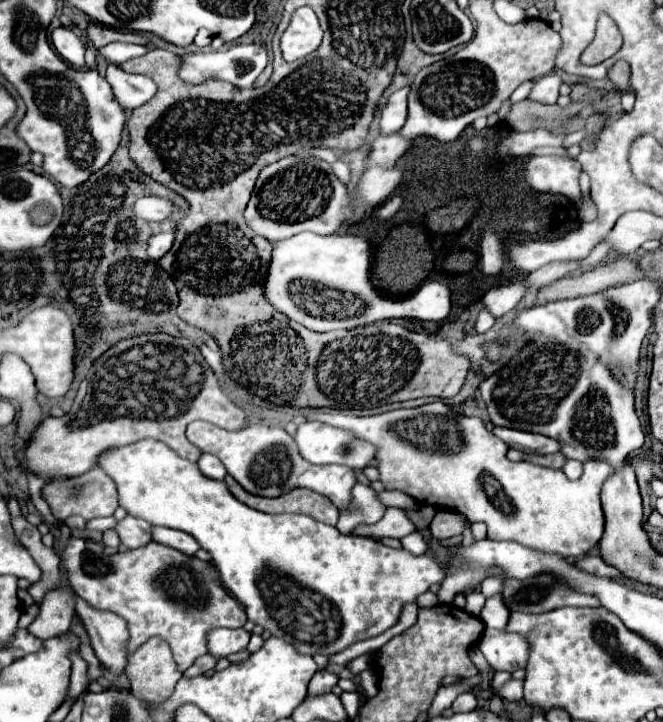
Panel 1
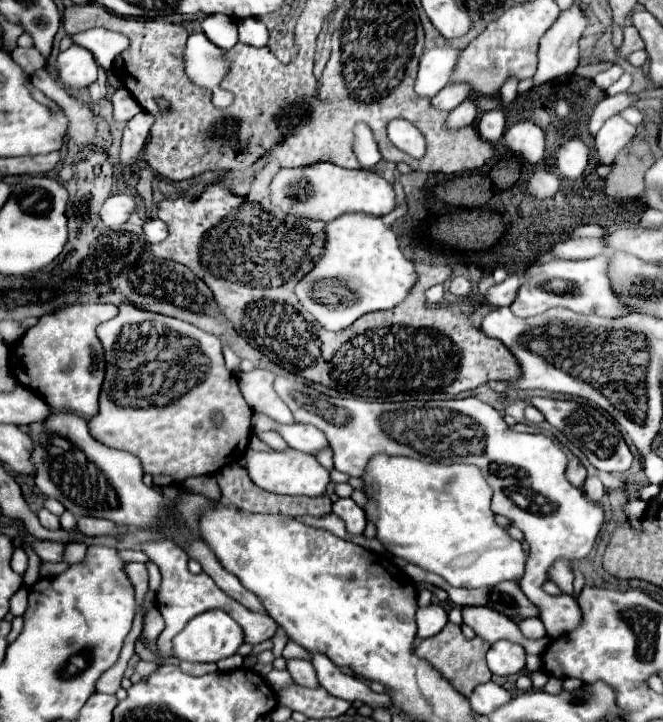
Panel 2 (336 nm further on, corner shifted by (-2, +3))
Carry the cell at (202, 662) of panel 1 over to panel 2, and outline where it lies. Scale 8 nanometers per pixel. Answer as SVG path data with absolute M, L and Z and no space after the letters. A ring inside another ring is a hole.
M181 662L179 664L183 672L193 674L193 676L201 676L207 672L217 672L217 664L189 664L189 662Z

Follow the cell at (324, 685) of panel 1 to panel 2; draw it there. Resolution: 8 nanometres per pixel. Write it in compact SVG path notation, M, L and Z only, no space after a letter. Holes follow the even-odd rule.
M425 606L419 608L417 612L417 626L419 626L419 638L429 638L435 636L437 632L443 630L447 624L447 612L441 606Z

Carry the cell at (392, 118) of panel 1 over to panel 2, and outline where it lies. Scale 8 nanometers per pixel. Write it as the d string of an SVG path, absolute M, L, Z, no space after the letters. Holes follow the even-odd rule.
M437 46L425 50L419 62L419 74L415 80L415 90L421 96L435 96L451 78L461 48L455 46Z

